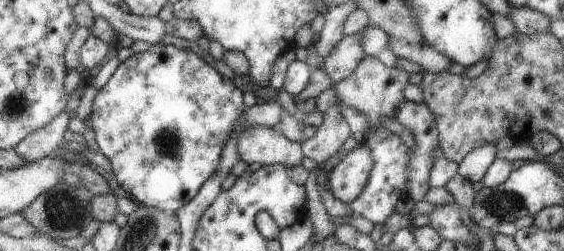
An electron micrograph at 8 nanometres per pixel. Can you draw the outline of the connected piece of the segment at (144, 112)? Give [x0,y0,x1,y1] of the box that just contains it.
[90,43,245,213]

